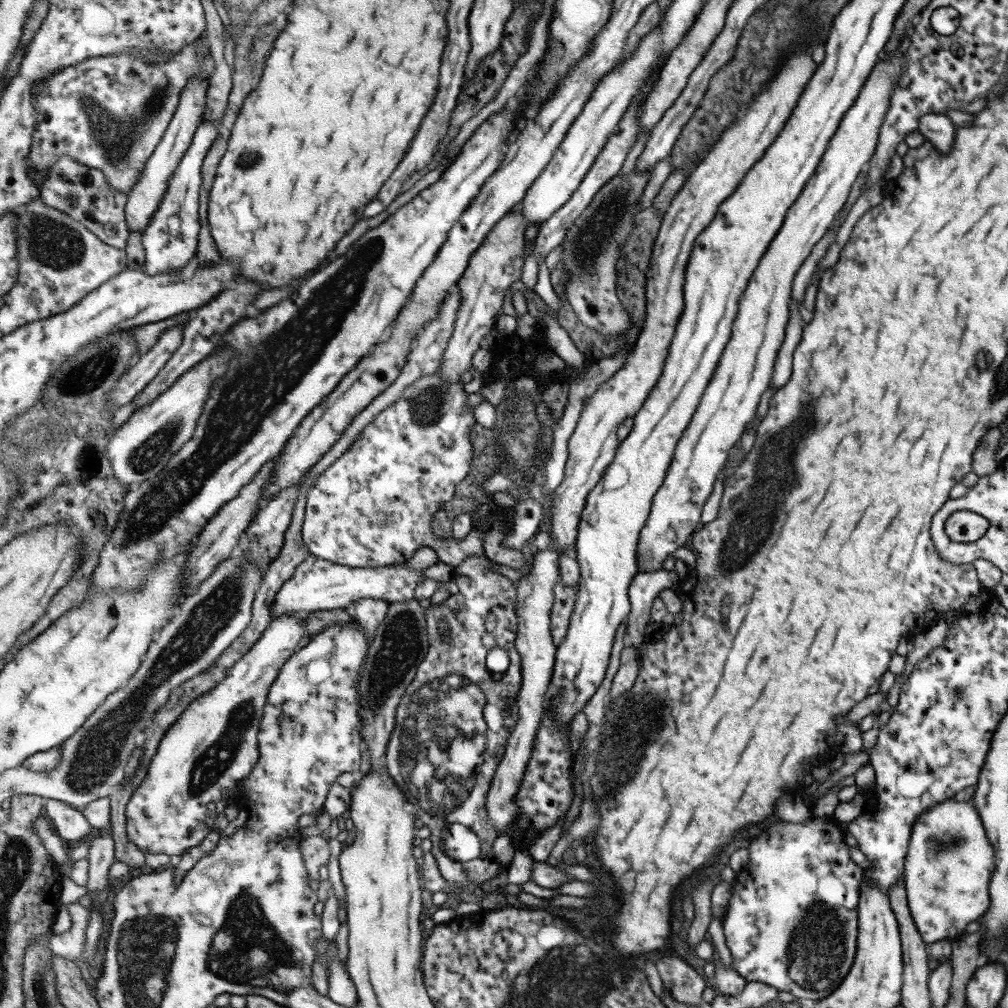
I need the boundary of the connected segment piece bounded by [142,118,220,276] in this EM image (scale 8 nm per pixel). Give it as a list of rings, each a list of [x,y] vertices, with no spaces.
[[[204,118],[193,138],[192,147],[189,148],[188,153],[179,163],[174,177],[170,180],[169,190],[159,210],[142,234],[142,243],[146,252],[146,263],[143,269],[151,276],[157,276],[162,272],[183,270],[197,254],[197,242],[199,242],[199,232],[202,229],[199,218],[204,160],[219,138],[219,127],[220,124],[214,124]]]

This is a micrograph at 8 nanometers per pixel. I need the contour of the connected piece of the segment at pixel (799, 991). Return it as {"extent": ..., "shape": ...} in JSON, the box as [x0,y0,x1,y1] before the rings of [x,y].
{"extent":[722,815,862,1000],"shape":[[[833,815],[827,818],[811,816],[811,820],[803,824],[783,822],[780,819],[774,823],[770,822],[762,827],[760,834],[747,846],[747,864],[734,873],[731,883],[731,896],[727,900],[725,912],[722,914],[722,933],[724,943],[731,956],[733,970],[737,971],[745,982],[760,982],[788,992],[795,998],[810,998],[811,1000],[824,999],[831,994],[852,966],[856,949],[856,906],[859,901],[860,882],[862,880],[862,869],[849,860],[849,848],[843,839],[843,832],[837,824]]]}

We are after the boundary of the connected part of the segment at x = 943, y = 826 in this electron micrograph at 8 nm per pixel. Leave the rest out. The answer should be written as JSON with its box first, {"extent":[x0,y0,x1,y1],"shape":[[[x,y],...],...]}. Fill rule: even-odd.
{"extent":[902,797,993,945],"shape":[[[955,797],[942,800],[925,809],[911,828],[911,838],[903,858],[902,880],[905,900],[921,940],[928,945],[937,940],[962,936],[969,922],[977,921],[989,906],[987,884],[993,872],[993,848],[985,837],[977,809],[971,801],[957,801]]]}

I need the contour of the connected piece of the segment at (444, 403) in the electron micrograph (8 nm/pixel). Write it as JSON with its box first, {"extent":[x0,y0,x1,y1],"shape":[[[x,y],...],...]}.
{"extent":[302,370,486,568],"shape":[[[441,370],[421,377],[406,389],[399,402],[369,422],[350,450],[319,477],[317,485],[309,493],[302,528],[302,538],[311,554],[351,568],[399,565],[413,558],[421,546],[435,550],[439,560],[452,568],[463,564],[474,554],[486,554],[486,536],[477,529],[471,530],[463,543],[453,538],[442,538],[434,532],[436,512],[445,502],[453,500],[457,486],[472,469],[475,445],[469,434],[477,420],[473,416],[473,408],[467,407],[468,393],[463,390],[464,385],[465,382],[445,381]]]}

